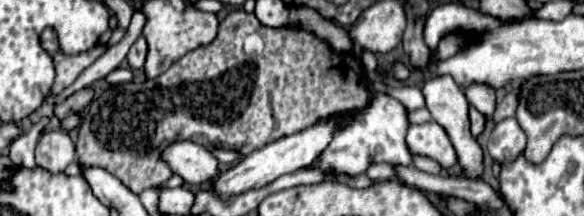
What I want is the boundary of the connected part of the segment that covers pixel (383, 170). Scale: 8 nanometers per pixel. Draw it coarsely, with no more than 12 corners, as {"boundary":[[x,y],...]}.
{"boundary":[[373,164],[367,176],[373,180],[395,178],[391,164]]}

